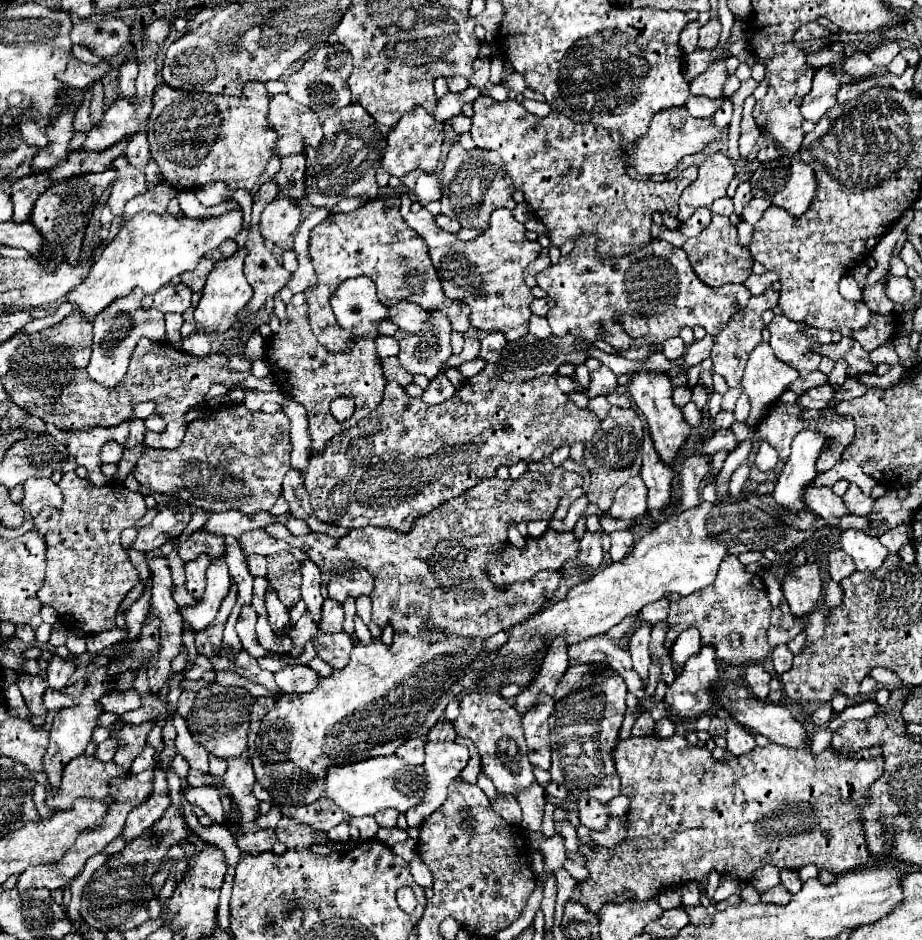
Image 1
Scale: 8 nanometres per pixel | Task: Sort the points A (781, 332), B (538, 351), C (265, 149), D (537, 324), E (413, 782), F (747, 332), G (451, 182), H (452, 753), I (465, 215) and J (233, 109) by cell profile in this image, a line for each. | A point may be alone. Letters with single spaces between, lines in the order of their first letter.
A
B
C J
D
E
F
G I
H

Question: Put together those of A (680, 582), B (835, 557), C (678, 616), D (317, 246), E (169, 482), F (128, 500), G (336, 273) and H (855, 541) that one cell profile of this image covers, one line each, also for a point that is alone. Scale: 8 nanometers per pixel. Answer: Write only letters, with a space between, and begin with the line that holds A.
A
B
C
D G
E
F
H

